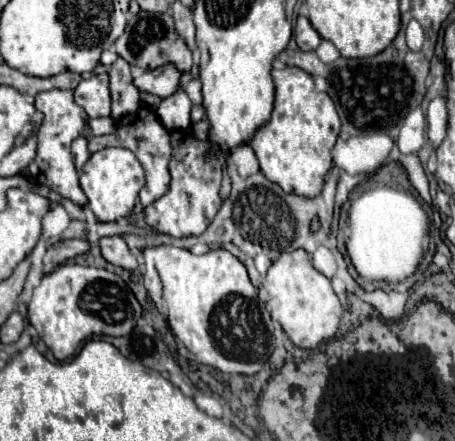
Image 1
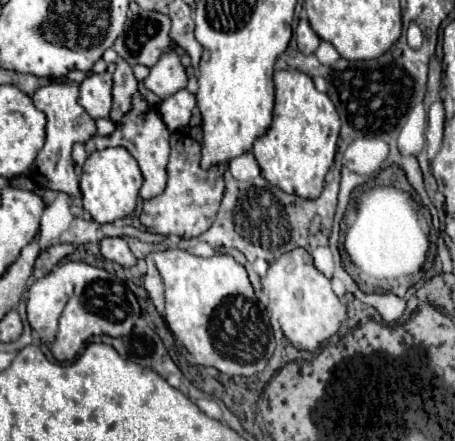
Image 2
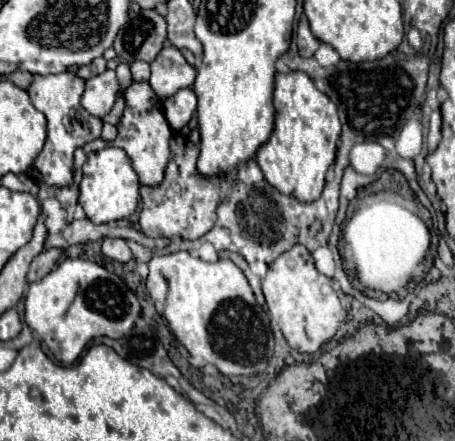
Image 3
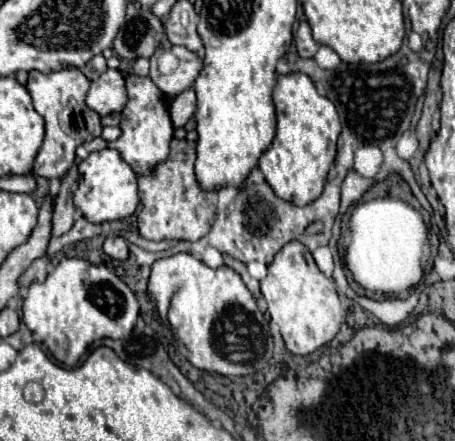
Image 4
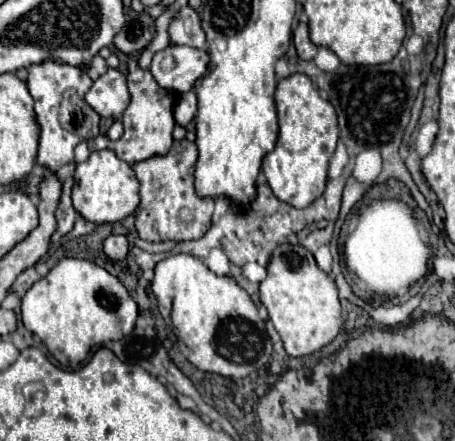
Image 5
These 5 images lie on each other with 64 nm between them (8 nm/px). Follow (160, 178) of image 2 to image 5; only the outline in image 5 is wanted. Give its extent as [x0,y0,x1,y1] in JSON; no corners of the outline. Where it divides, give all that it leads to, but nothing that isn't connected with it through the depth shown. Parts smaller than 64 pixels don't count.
[88,56,176,164]

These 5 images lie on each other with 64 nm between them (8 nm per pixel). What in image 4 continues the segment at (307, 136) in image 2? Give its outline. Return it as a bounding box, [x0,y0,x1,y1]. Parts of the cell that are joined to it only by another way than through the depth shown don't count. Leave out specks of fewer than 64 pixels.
[258,74,340,206]

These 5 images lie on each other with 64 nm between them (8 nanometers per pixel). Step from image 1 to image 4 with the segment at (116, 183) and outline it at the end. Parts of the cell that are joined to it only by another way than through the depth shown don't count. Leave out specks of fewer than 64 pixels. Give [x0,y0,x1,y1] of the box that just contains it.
[74,148,138,224]

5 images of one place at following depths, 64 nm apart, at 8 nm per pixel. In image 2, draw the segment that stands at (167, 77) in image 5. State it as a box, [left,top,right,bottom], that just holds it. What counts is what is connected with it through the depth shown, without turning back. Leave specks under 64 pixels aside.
[144,52,188,100]

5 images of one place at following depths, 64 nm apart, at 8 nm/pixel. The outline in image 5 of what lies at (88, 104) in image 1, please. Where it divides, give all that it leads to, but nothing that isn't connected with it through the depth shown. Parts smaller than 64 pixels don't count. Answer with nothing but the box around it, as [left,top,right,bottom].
[86,68,130,118]

